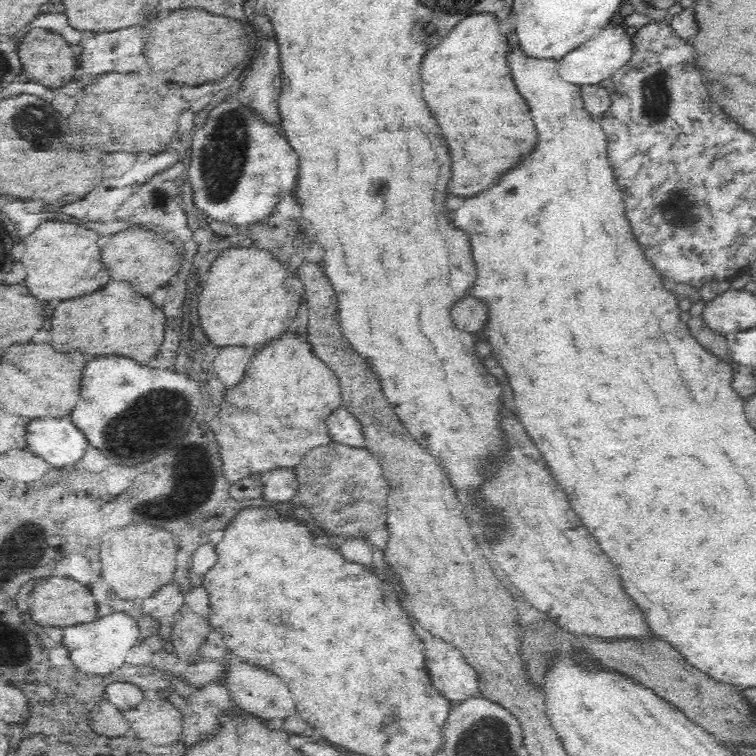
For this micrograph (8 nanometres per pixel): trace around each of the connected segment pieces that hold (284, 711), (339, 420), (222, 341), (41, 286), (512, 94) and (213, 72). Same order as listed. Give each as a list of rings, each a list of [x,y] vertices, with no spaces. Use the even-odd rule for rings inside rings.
[[[250,664],[229,666],[228,673],[224,674],[224,686],[230,692],[230,698],[235,702],[236,708],[264,722],[274,718],[288,718],[294,714],[294,700],[288,686],[268,670],[262,670]]]
[[[338,407],[328,416],[327,425],[332,441],[349,447],[362,448],[365,446],[365,436],[360,421],[344,407]]]
[[[232,248],[230,256],[218,258],[208,274],[210,274],[210,278],[202,280],[204,288],[201,288],[197,311],[200,328],[204,335],[212,345],[220,349],[242,344],[243,347],[255,350],[268,341],[278,338],[288,330],[290,324],[293,324],[292,320],[296,318],[302,304],[301,297],[292,287],[290,279],[292,276],[289,276],[285,266],[266,250]]]
[[[44,222],[34,234],[30,234],[24,244],[26,252],[22,264],[26,266],[28,278],[26,286],[32,296],[40,300],[68,300],[82,294],[90,294],[108,284],[108,272],[102,270],[100,248],[96,246],[98,234],[70,222]],[[96,268],[96,272],[92,272]],[[104,274],[104,276],[100,276]]]
[[[491,12],[466,16],[422,60],[424,98],[452,152],[454,176],[448,182],[450,194],[470,196],[492,188],[500,176],[520,164],[538,142],[530,108],[518,94],[510,74],[506,60],[508,40],[500,34],[499,21]],[[456,58],[460,58],[460,64]],[[522,150],[526,150],[526,154],[520,154]]]
[[[174,10],[144,28],[144,64],[138,70],[154,70],[154,76],[171,83],[198,86],[218,80],[246,58],[246,32],[238,20],[212,16],[206,10]]]

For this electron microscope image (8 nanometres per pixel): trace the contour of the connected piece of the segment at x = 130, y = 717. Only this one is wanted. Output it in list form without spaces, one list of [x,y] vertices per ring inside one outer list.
[[[163,699],[142,700],[123,715],[143,744],[172,745],[187,730],[180,710]]]

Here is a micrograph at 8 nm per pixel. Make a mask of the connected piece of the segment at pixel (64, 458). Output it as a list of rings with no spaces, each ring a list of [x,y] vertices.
[[[68,416],[40,418],[28,424],[28,450],[52,466],[74,466],[88,448],[88,440]]]

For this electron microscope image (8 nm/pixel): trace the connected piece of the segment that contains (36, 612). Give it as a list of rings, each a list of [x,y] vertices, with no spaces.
[[[44,578],[32,588],[33,600],[30,602],[32,620],[38,624],[69,627],[76,624],[92,622],[98,618],[97,603],[92,596],[91,588],[71,578]]]

